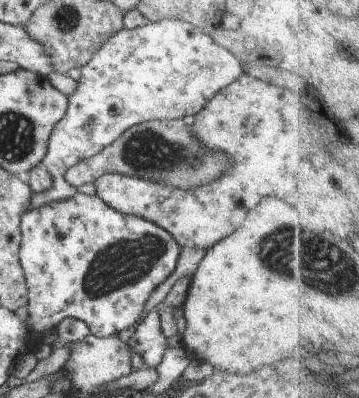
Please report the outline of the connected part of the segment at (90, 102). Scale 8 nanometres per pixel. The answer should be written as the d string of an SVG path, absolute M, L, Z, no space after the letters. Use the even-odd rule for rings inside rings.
M163 19L157 22L148 22L146 25L126 29L121 28L116 34L108 37L103 46L101 46L93 55L92 58L80 69L81 78L77 81L77 87L71 95L67 96L68 106L65 115L53 126L53 131L49 134L46 150L44 156L41 158L40 164L45 167L49 172L51 183L48 190L41 192L40 194L32 194L32 197L26 205L25 211L34 210L61 200L69 199L78 193L76 188L71 187L65 180L66 171L75 165L79 160L85 159L85 157L91 157L95 153L99 153L104 147L107 147L120 133L123 133L129 127L140 124L141 122L148 122L151 120L171 121L181 120L183 117L189 117L190 120L196 113L199 113L204 107L205 103L215 95L218 91L221 91L226 85L229 85L232 81L235 81L241 73L241 67L239 63L235 61L235 57L231 55L225 48L222 48L218 44L215 44L207 33L201 33L196 26L192 26L187 22L181 20L167 20Z

